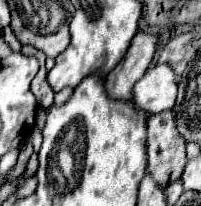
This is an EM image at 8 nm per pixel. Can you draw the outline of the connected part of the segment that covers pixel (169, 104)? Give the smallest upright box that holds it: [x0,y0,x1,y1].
[134,65,176,115]

